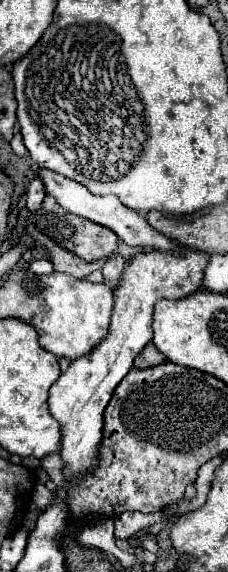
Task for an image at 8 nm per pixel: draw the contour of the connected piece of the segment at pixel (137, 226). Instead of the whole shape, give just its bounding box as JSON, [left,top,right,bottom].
[36,169,176,251]

